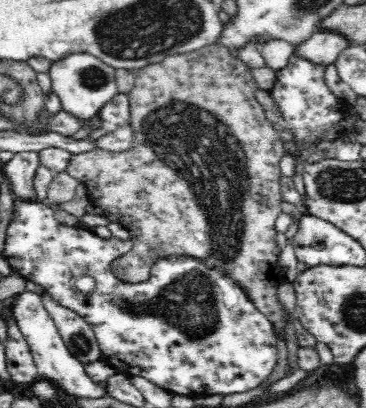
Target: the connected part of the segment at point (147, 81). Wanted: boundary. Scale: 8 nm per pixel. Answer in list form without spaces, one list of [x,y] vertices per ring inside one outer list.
[[[211,44],[204,48],[193,50],[192,52],[182,53],[164,57],[161,61],[147,65],[144,68],[134,69],[134,87],[127,93],[130,103],[130,121],[134,129],[133,145],[129,151],[121,153],[105,152],[99,149],[93,149],[85,153],[72,154],[66,172],[76,177],[80,183],[86,186],[88,197],[91,203],[95,204],[106,214],[116,215],[121,220],[121,225],[130,232],[130,239],[133,240],[133,247],[129,253],[118,257],[112,261],[112,272],[121,281],[129,283],[147,281],[150,278],[150,269],[153,263],[159,258],[167,256],[193,256],[199,259],[205,259],[212,267],[223,270],[227,275],[234,279],[241,288],[249,292],[250,300],[256,305],[256,308],[267,316],[274,329],[283,330],[285,323],[285,312],[277,300],[277,289],[280,285],[287,282],[279,266],[279,249],[275,245],[275,223],[281,211],[281,184],[279,181],[280,161],[285,157],[283,150],[283,141],[279,138],[279,128],[274,121],[264,113],[264,107],[255,98],[257,83],[254,83],[251,76],[251,70],[237,57],[232,57],[227,48],[219,44]]]

